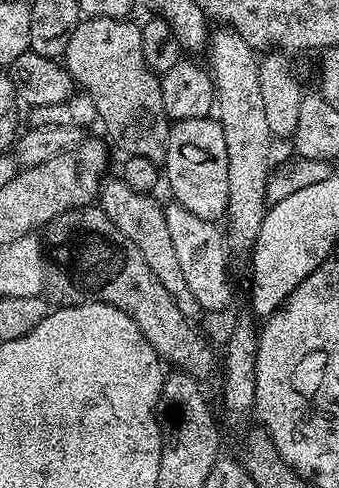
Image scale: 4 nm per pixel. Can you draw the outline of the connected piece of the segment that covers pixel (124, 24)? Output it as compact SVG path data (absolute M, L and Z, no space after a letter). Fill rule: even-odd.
M107 17L82 18L75 33L71 33L71 41L67 41L63 66L68 69L74 84L83 89L84 94L91 97L91 101L95 101L100 126L105 126L104 134L110 140L113 138L129 155L145 157L158 165L164 164L171 120L163 109L161 80L157 72L149 68L143 57L143 37L140 26L136 22L133 24L133 21L129 19L108 19Z

